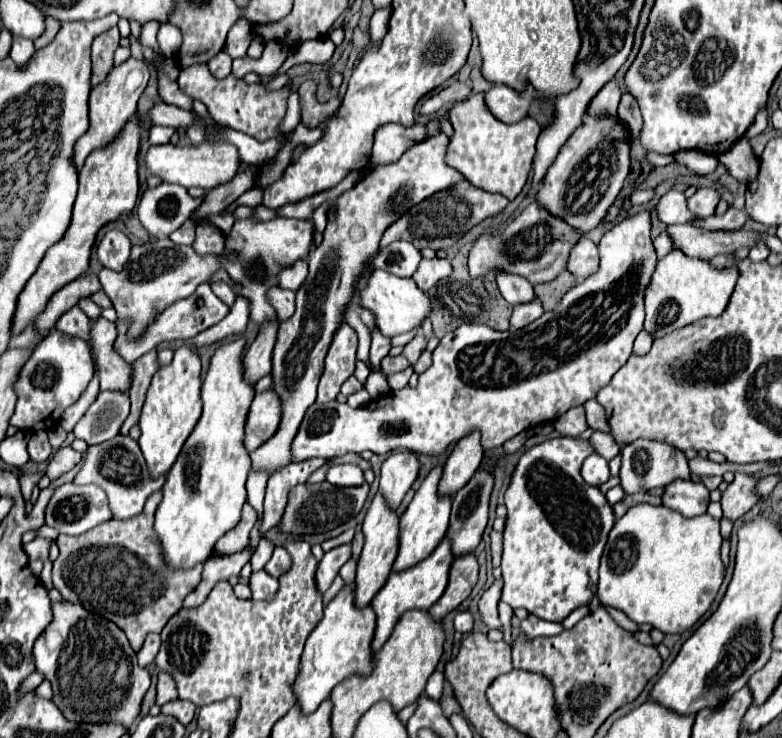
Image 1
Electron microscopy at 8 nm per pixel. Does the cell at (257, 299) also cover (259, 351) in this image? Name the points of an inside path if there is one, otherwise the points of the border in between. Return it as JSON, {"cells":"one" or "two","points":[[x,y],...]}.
{"cells":"two","points":[[263,320],[268,322],[278,321]]}

